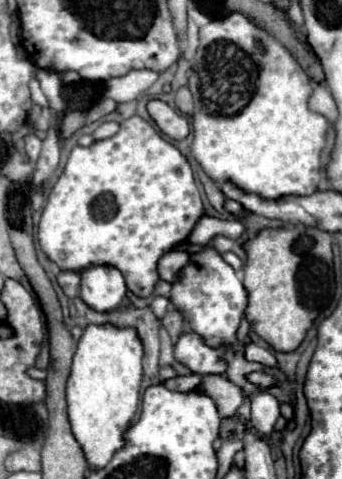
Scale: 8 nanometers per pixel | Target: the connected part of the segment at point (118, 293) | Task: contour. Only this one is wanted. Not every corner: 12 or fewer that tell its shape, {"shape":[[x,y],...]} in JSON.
{"shape":[[91,265],[81,299],[95,311],[115,309],[127,293],[121,271]]}

